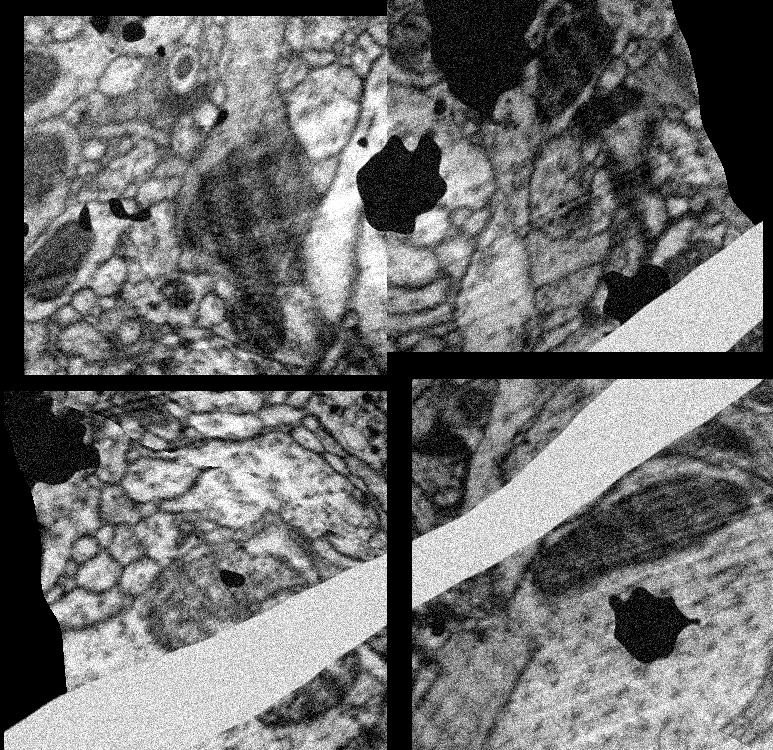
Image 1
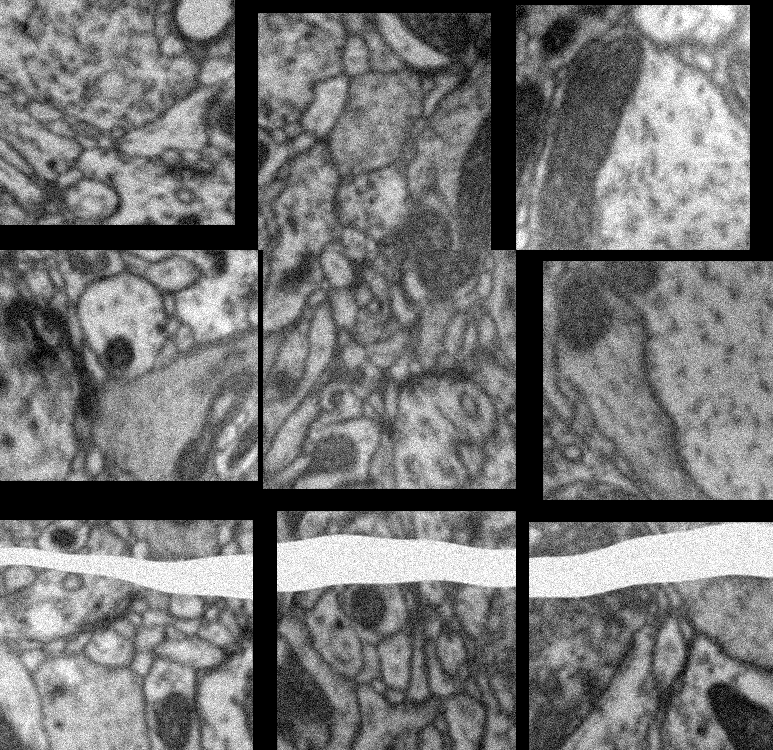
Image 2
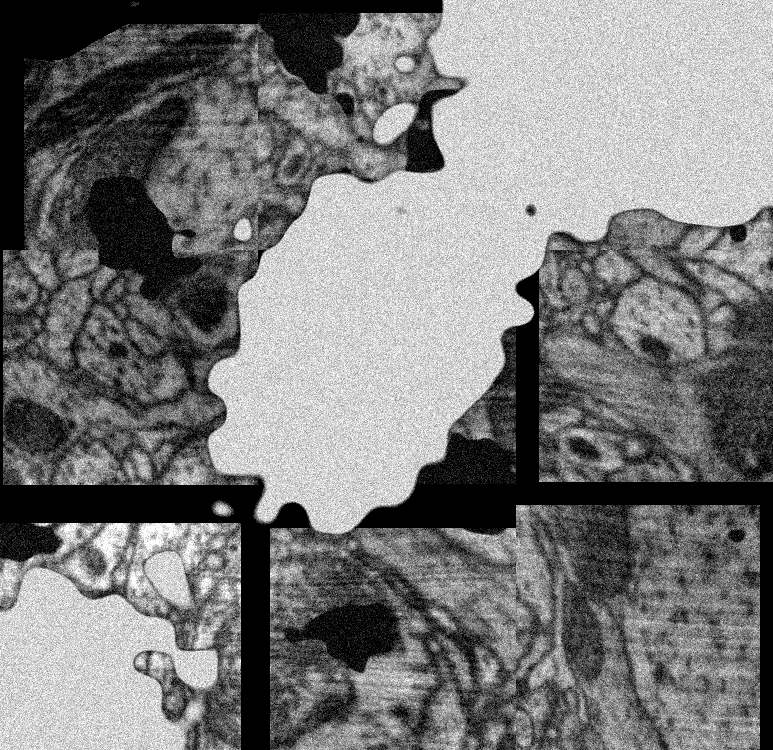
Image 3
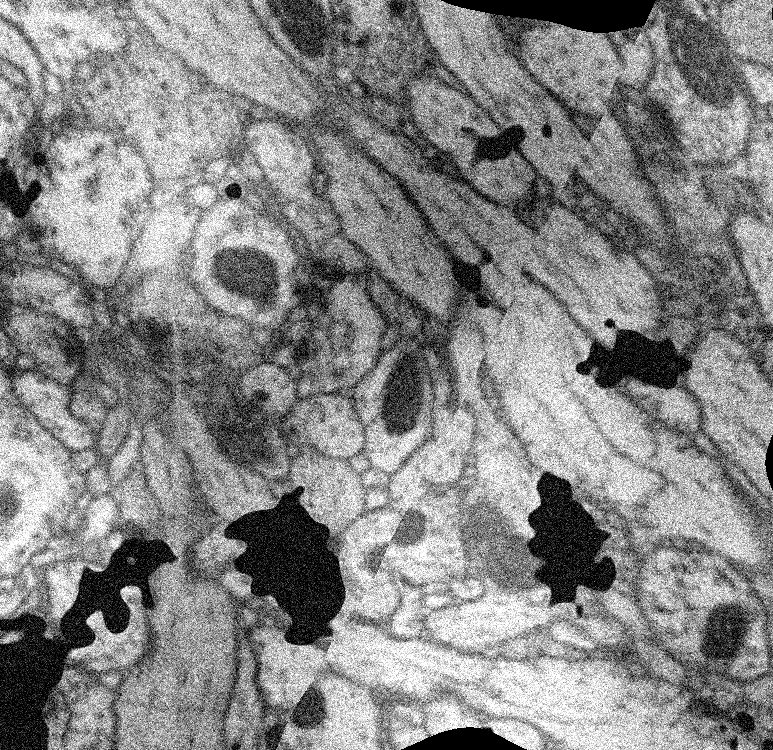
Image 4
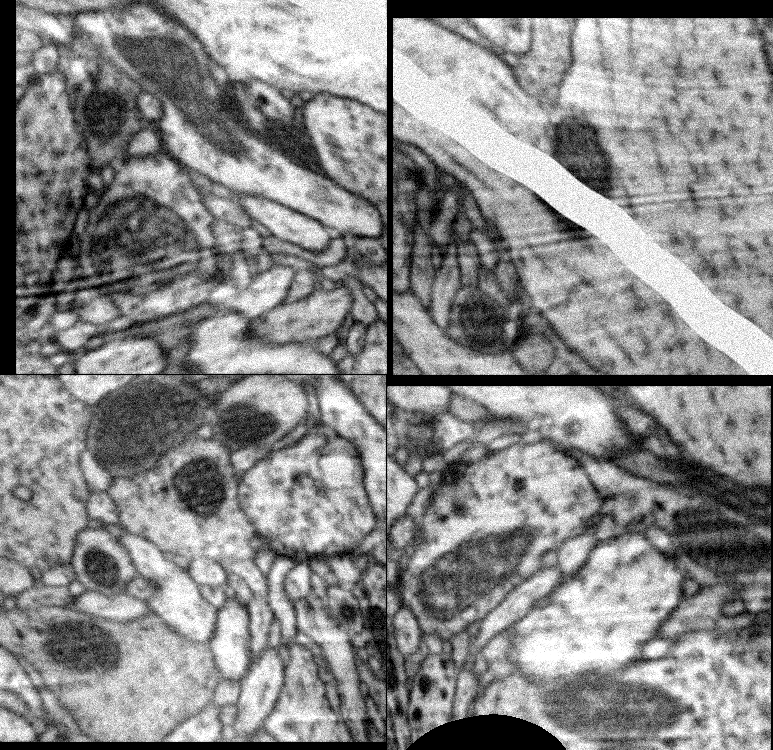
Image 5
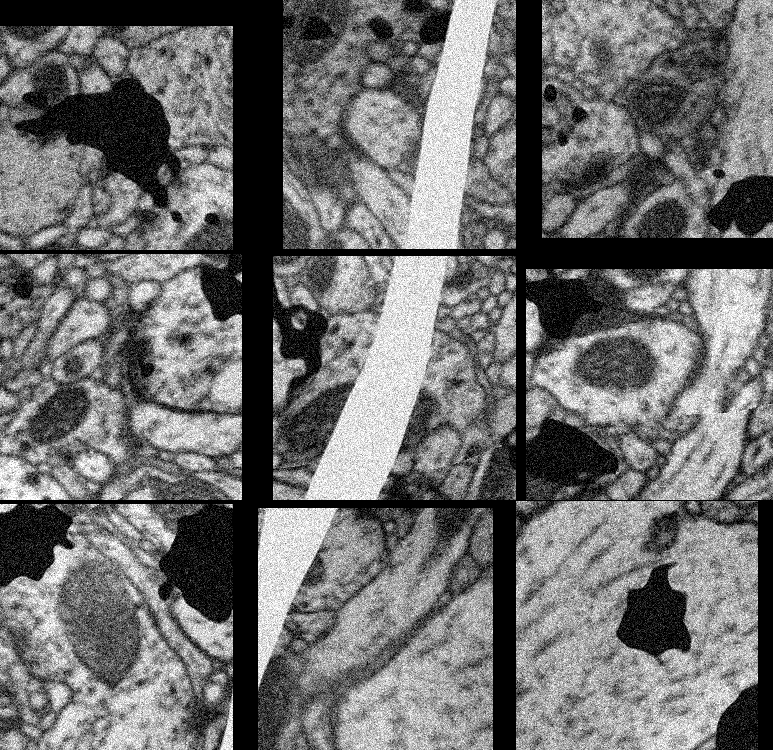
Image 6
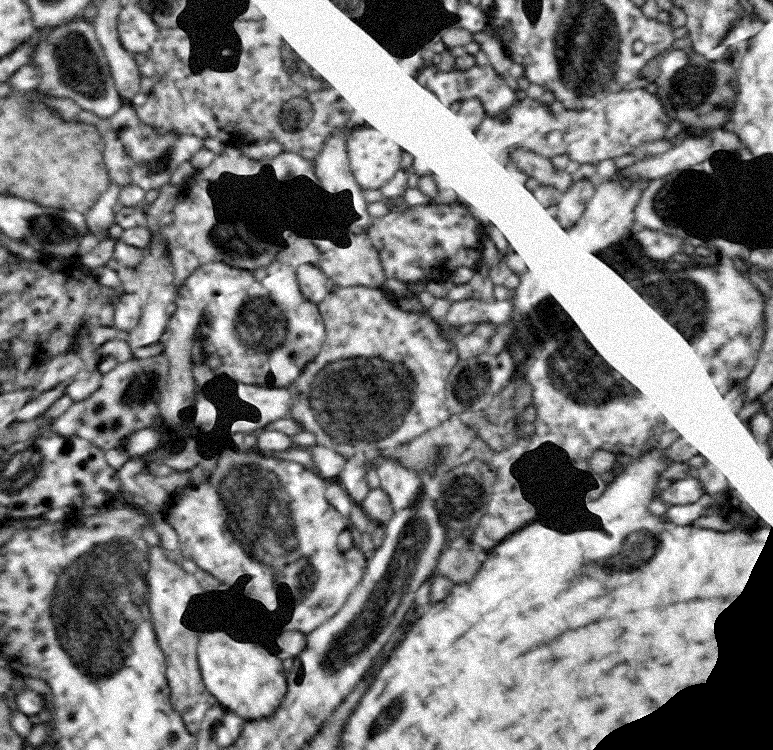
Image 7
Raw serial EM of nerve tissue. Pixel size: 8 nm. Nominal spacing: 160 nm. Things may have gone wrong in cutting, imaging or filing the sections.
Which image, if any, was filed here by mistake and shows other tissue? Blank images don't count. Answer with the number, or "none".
4

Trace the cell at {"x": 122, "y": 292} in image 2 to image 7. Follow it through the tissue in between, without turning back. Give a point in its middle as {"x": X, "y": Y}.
{"x": 373, "y": 155}

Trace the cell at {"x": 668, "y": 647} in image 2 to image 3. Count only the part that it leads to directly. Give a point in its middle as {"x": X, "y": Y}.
{"x": 449, "y": 724}

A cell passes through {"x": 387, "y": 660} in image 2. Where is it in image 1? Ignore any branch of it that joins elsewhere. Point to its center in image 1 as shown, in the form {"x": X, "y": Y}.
{"x": 152, "y": 481}

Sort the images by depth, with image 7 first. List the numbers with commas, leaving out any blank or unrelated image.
7, 6, 5, 1, 3, 2

